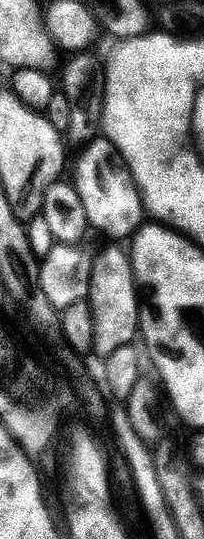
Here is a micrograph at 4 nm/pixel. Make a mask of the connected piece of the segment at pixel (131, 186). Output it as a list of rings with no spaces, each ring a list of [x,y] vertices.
[[[94,138],[78,152],[81,153],[77,161],[71,164],[71,183],[77,189],[79,198],[83,198],[83,210],[87,210],[90,229],[94,233],[97,231],[110,236],[113,242],[121,242],[124,236],[132,237],[142,227],[147,213],[141,200],[141,191],[133,181],[121,151],[109,140]]]

